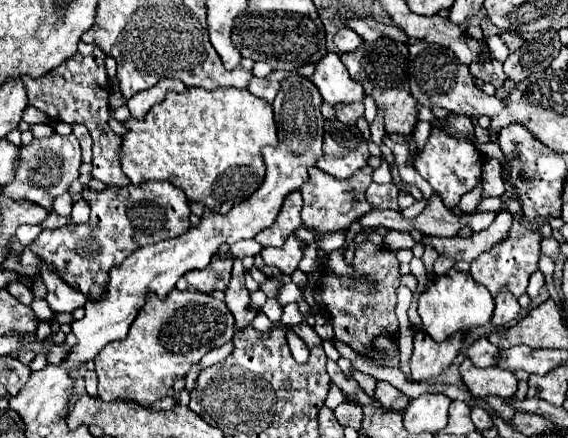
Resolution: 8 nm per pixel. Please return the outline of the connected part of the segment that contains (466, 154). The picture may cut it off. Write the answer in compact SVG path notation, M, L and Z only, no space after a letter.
M431 129L427 143L423 151L419 151L419 155L415 157L413 165L419 171L419 175L423 175L423 179L429 181L429 185L441 197L443 205L447 209L453 209L459 203L461 195L469 193L481 181L483 157L471 143L457 141L455 137L449 137L449 133L443 129Z

